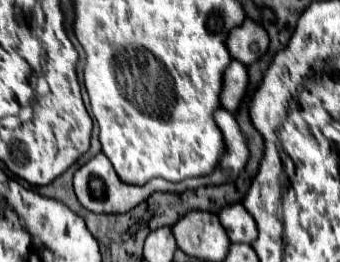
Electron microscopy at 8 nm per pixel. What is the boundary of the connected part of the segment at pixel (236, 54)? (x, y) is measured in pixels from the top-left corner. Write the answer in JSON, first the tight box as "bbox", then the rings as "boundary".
{"bbox":[227,19,269,65],"boundary":[[[245,19],[243,25],[229,31],[227,47],[229,47],[229,53],[233,59],[237,59],[245,65],[253,65],[261,55],[267,53],[269,35],[259,23]]]}

